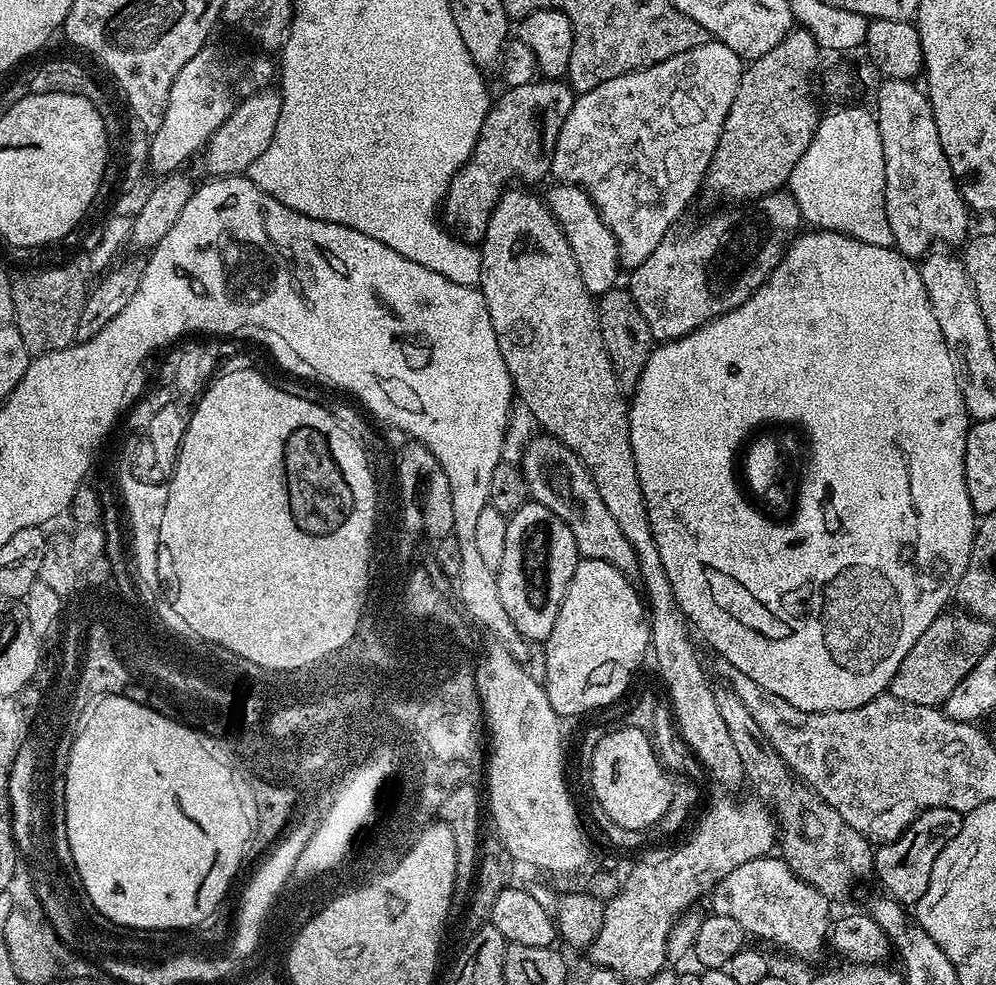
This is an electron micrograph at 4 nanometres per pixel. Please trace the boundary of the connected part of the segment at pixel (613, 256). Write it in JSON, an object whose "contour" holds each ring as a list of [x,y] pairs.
{"contour":[[[553,183],[553,188],[546,195],[548,209],[552,211],[553,218],[560,224],[564,236],[570,242],[570,250],[578,262],[578,270],[586,282],[586,290],[592,293],[593,297],[599,298],[611,288],[617,287],[616,280],[622,273],[620,263],[620,251],[616,245],[614,234],[606,226],[606,222],[598,214],[594,202],[584,189],[576,184]]]}

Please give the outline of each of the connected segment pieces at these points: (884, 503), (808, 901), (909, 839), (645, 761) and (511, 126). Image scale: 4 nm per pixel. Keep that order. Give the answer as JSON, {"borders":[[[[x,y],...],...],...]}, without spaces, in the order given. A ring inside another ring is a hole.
{"borders":[[[[804,230],[789,243],[784,257],[770,274],[766,283],[756,291],[742,306],[722,314],[717,320],[709,320],[698,330],[686,334],[677,340],[666,340],[657,343],[648,356],[646,366],[642,370],[640,380],[630,396],[628,404],[628,429],[630,430],[630,446],[634,450],[634,466],[638,474],[638,482],[642,486],[642,494],[646,502],[646,510],[650,518],[650,530],[654,542],[658,546],[658,554],[662,554],[662,566],[666,566],[666,578],[670,578],[670,586],[674,586],[674,598],[680,609],[684,611],[684,618],[693,629],[696,628],[704,635],[704,640],[717,652],[720,660],[730,662],[746,678],[754,678],[762,690],[774,694],[778,698],[786,698],[790,706],[803,712],[833,712],[834,710],[854,710],[858,706],[866,706],[875,696],[883,696],[889,691],[894,674],[898,674],[898,666],[902,666],[902,658],[910,654],[914,642],[926,634],[934,621],[945,611],[944,608],[953,599],[958,582],[968,568],[972,557],[972,539],[976,536],[978,517],[970,506],[970,494],[966,494],[966,438],[970,427],[970,417],[966,410],[966,402],[960,393],[960,382],[956,378],[956,367],[952,361],[950,350],[946,346],[946,338],[942,338],[942,326],[938,326],[938,318],[934,318],[934,310],[930,306],[930,298],[926,286],[922,286],[920,269],[909,257],[897,252],[895,247],[883,248],[855,240],[852,236],[843,236],[841,232],[826,232],[823,230]],[[756,420],[804,420],[808,424],[808,432],[812,432],[812,472],[803,472],[800,482],[800,509],[796,512],[796,524],[792,528],[772,528],[772,524],[764,524],[740,496],[736,496],[736,488],[732,488],[732,472],[728,472],[728,460],[732,460],[732,448],[736,448],[736,440],[756,424]]],[[[775,855],[761,856],[738,866],[738,870],[730,870],[730,874],[712,889],[710,899],[713,913],[734,918],[749,937],[769,940],[804,960],[814,959],[826,948],[830,936],[829,897],[798,878],[784,859]]],[[[931,808],[918,818],[914,818],[914,822],[910,822],[910,826],[898,838],[894,838],[889,844],[879,845],[875,849],[872,866],[875,879],[880,879],[880,884],[884,887],[881,889],[902,905],[916,905],[922,894],[926,894],[926,886],[930,886],[930,870],[934,870],[934,862],[938,862],[938,854],[942,854],[942,850],[946,850],[946,842],[950,842],[950,838],[954,838],[954,834],[962,830],[963,821],[964,813],[958,810]]],[[[618,728],[605,731],[604,737],[598,746],[594,747],[593,756],[590,761],[592,767],[592,791],[591,798],[598,800],[598,805],[609,815],[619,826],[626,830],[643,833],[644,828],[655,829],[659,825],[663,815],[667,812],[671,800],[670,776],[660,757],[656,755],[656,749],[650,739],[649,733],[642,728]]],[[[537,79],[526,86],[514,86],[501,91],[501,96],[489,107],[478,142],[470,158],[448,183],[448,193],[442,205],[442,224],[457,240],[479,245],[486,234],[492,207],[513,183],[515,176],[524,176],[523,183],[536,186],[552,171],[552,155],[558,142],[558,130],[566,114],[574,106],[576,96],[564,80]]]]}

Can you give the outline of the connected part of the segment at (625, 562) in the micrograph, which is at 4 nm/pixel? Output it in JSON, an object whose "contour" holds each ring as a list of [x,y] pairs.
{"contour":[[[547,434],[539,435],[524,448],[522,471],[528,483],[529,497],[554,510],[554,514],[570,526],[570,534],[574,534],[574,542],[583,559],[605,560],[620,572],[635,573],[634,546],[630,546],[626,534],[618,530],[618,522],[614,522],[610,510],[606,510],[606,502],[602,502],[602,494],[598,494],[598,486],[594,486],[594,478],[590,478],[586,466],[561,440]]]}

